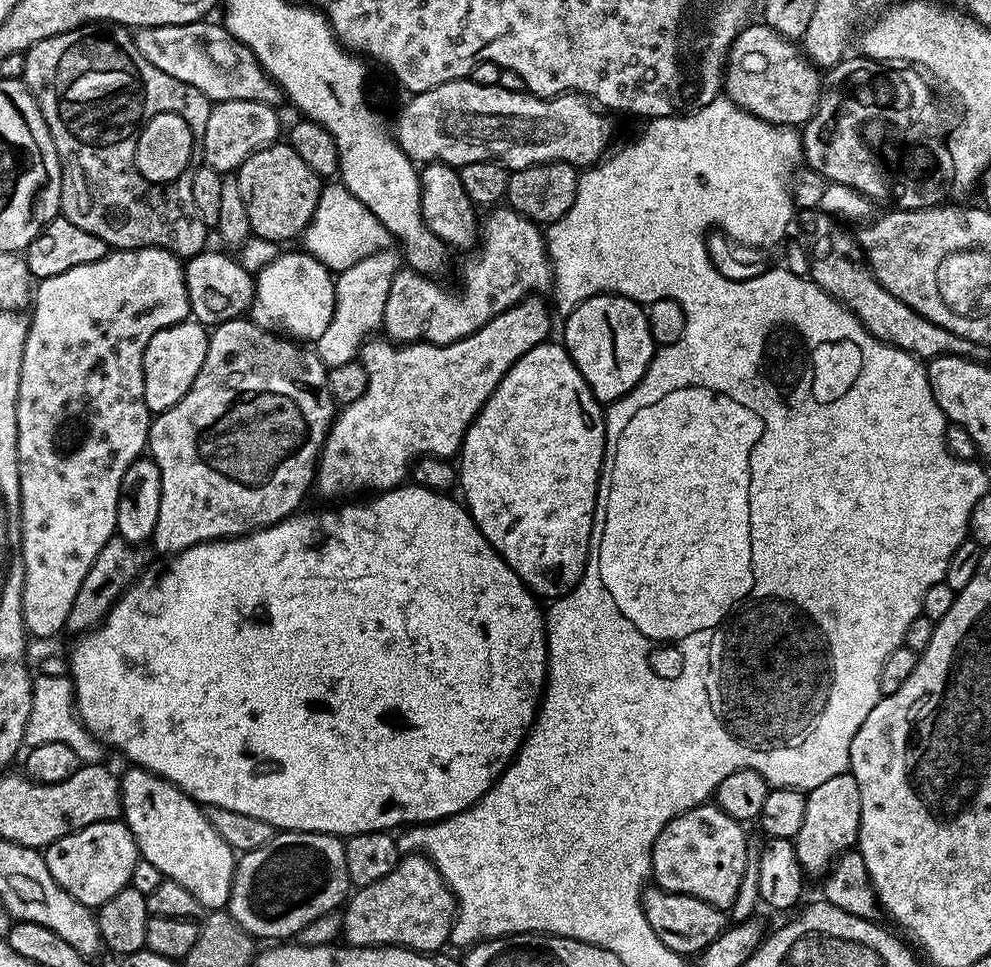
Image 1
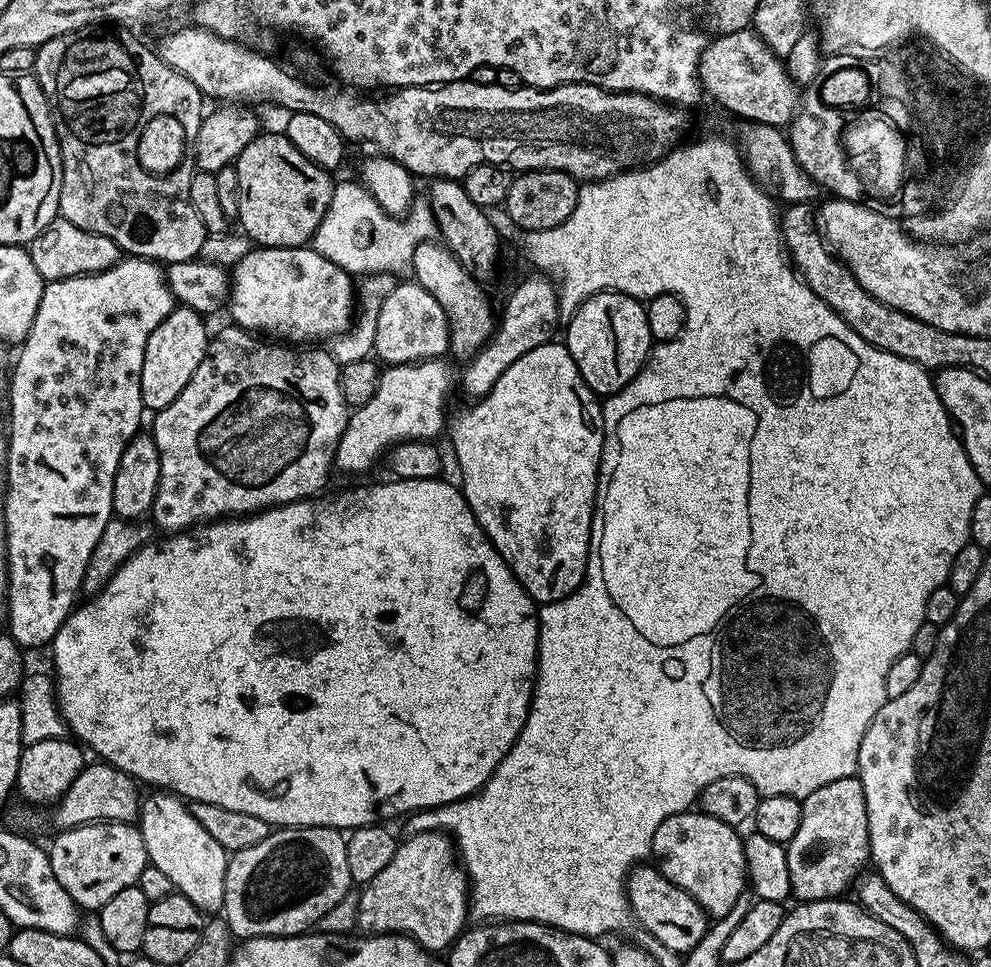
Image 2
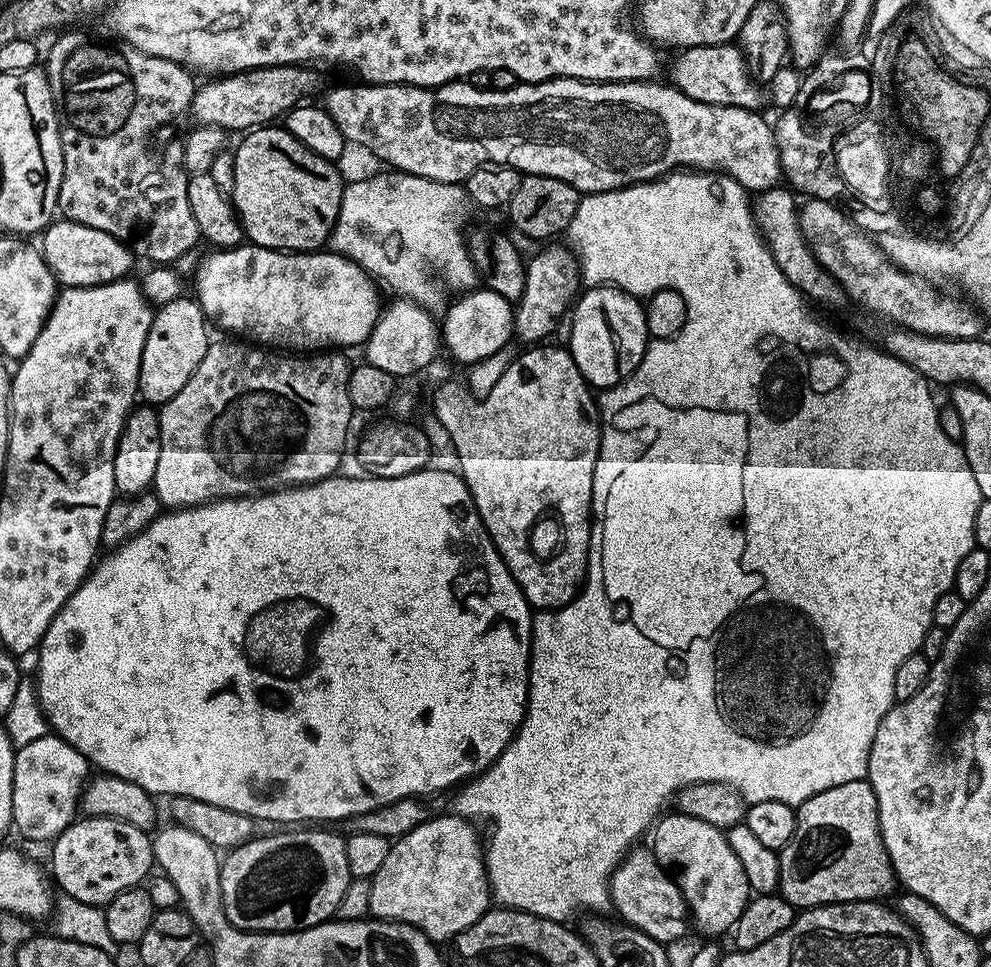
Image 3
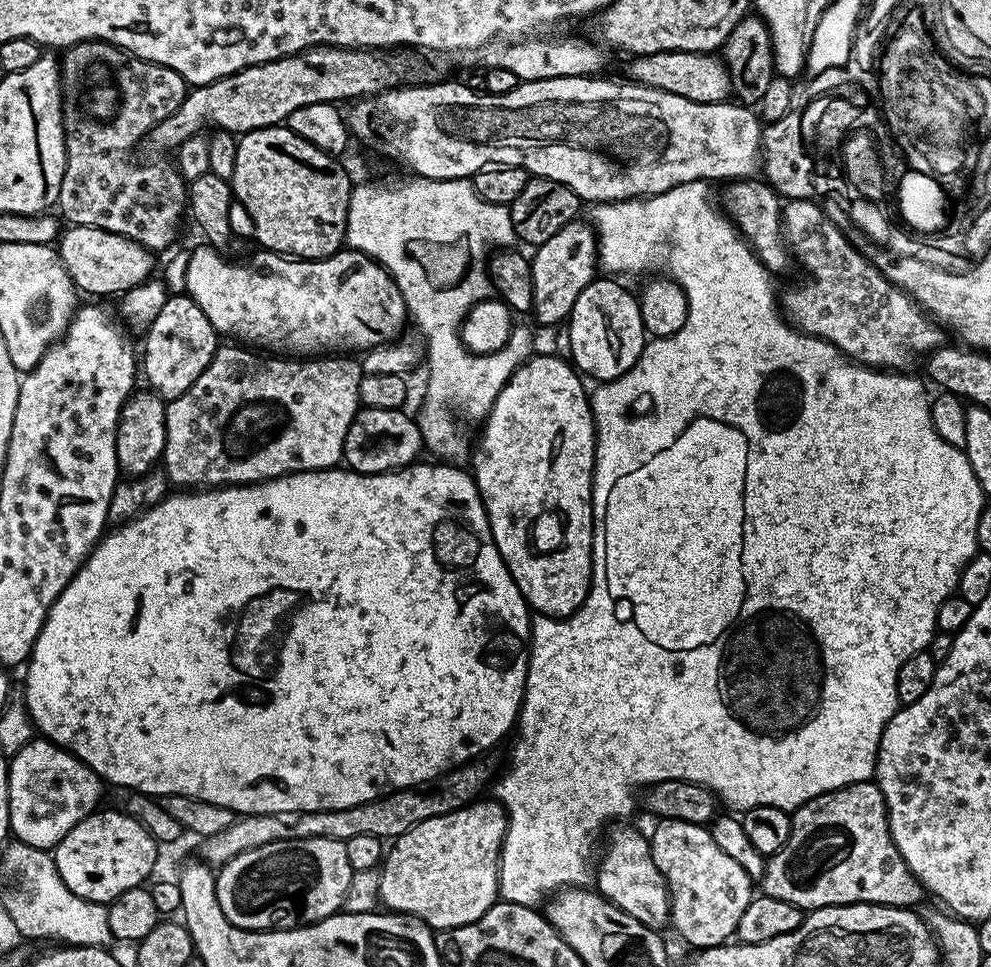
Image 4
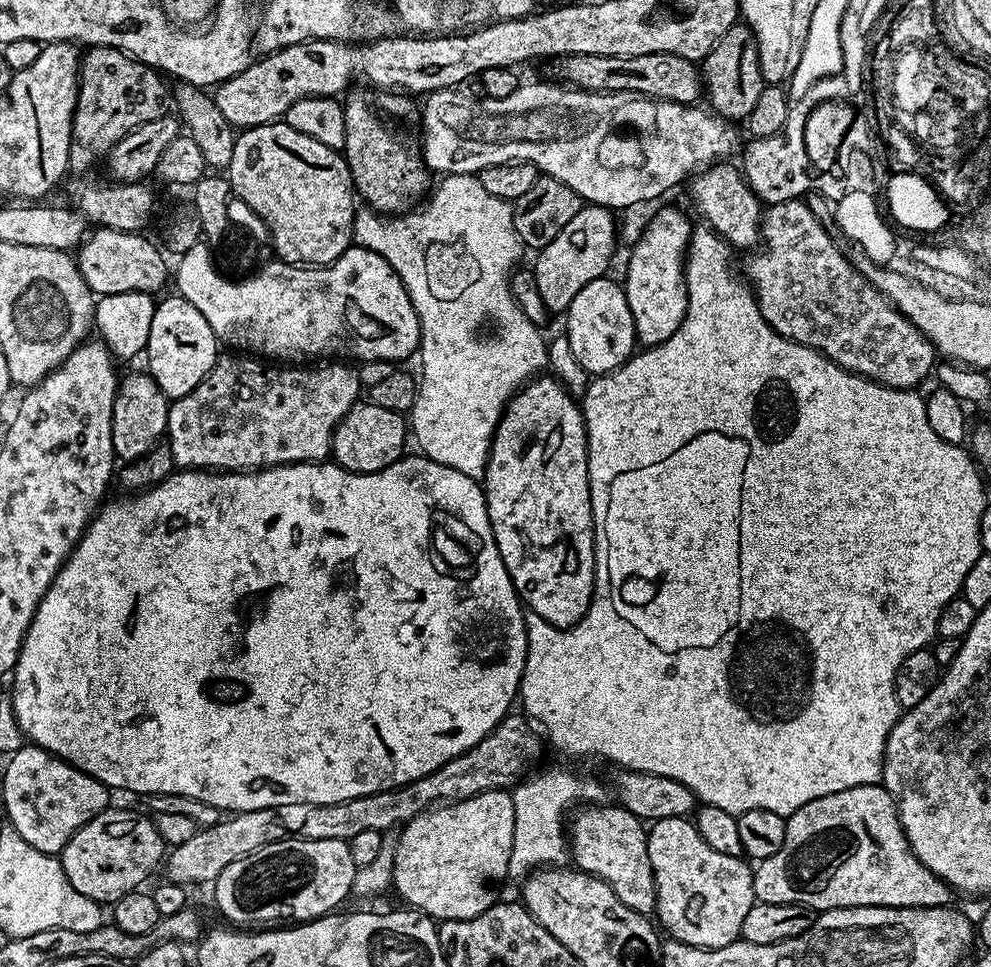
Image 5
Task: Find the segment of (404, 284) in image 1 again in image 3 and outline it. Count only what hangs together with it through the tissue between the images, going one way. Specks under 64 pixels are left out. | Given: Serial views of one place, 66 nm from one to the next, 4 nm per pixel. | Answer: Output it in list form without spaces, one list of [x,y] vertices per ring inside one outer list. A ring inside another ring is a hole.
[[[403,298],[393,299],[393,304],[383,309],[380,320],[374,326],[368,339],[362,345],[363,359],[370,366],[378,366],[378,370],[386,370],[386,374],[403,378],[428,368],[436,360],[436,351],[441,351],[442,336],[438,324],[432,321],[433,313],[423,304],[415,300]]]

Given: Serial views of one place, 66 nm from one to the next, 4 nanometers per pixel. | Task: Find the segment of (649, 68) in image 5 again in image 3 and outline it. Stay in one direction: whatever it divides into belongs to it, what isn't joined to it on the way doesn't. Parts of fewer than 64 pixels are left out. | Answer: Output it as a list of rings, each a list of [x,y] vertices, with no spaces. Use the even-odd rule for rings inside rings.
[[[735,43],[685,48],[677,56],[680,57],[672,64],[670,83],[682,94],[714,106],[738,106],[760,110],[763,109],[764,100],[766,104],[766,96],[761,85],[748,71],[744,53]]]

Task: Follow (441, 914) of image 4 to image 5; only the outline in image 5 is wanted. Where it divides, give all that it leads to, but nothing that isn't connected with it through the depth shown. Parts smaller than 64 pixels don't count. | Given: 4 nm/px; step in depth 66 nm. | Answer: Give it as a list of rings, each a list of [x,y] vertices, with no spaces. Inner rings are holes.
[[[511,791],[474,794],[474,798],[445,802],[426,809],[399,829],[394,850],[391,887],[409,909],[431,916],[437,922],[469,920],[497,903],[500,883],[509,879],[510,850],[514,846],[514,802]]]

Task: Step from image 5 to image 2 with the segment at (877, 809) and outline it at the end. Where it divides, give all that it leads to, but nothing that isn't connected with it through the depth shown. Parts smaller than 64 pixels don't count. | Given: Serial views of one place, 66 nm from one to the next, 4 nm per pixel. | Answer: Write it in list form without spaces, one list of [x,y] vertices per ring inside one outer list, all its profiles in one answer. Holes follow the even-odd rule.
[[[859,775],[838,778],[838,782],[826,782],[826,786],[818,786],[814,794],[803,797],[802,800],[802,822],[798,822],[798,834],[787,844],[788,865],[790,866],[790,886],[792,887],[792,896],[797,901],[807,902],[810,900],[831,900],[845,895],[844,892],[853,887],[856,883],[856,877],[861,875],[869,867],[872,851],[870,850],[870,834],[868,833],[868,823],[866,822],[866,794],[862,790],[862,782]]]

